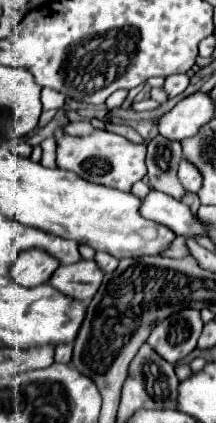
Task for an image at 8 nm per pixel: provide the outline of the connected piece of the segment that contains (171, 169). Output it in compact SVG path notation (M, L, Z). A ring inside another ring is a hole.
M158 136L150 138L148 156L146 156L150 188L170 194L176 200L182 200L188 194L188 190L184 190L178 180L180 158L182 158L182 148L178 142L170 142Z

